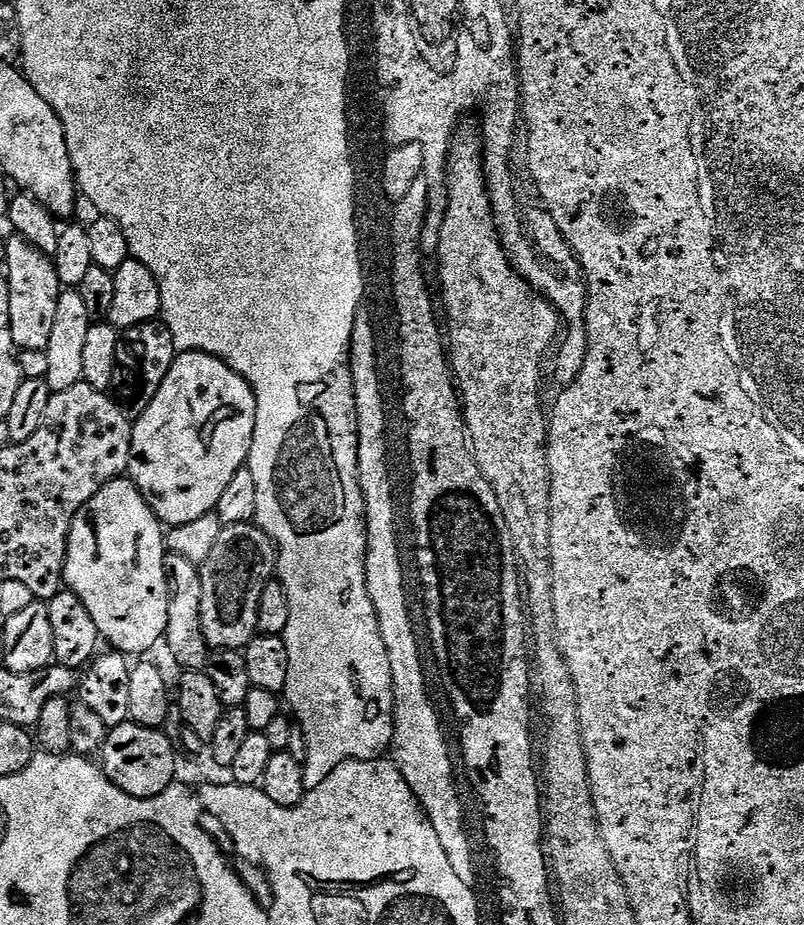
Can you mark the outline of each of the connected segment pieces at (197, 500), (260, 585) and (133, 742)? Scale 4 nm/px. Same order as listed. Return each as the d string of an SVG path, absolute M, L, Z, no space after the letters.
M181 352L177 355L175 362L170 366L170 374L166 374L166 378L162 380L162 386L158 386L156 393L149 399L146 410L135 417L132 426L132 457L128 463L127 471L132 483L146 498L146 502L152 508L155 516L160 519L161 524L177 528L188 522L194 522L196 518L202 518L207 512L216 511L222 492L229 485L230 480L238 474L240 468L247 465L250 446L254 438L255 421L256 399L252 393L252 388L233 368L226 366L226 362L222 362L205 352Z
M255 523L226 525L210 558L199 565L202 578L202 634L209 649L240 652L258 635L258 602L278 572L275 544Z
M131 722L111 729L102 753L102 767L108 780L126 794L143 800L165 792L177 776L176 752L164 734L159 728L147 728Z

